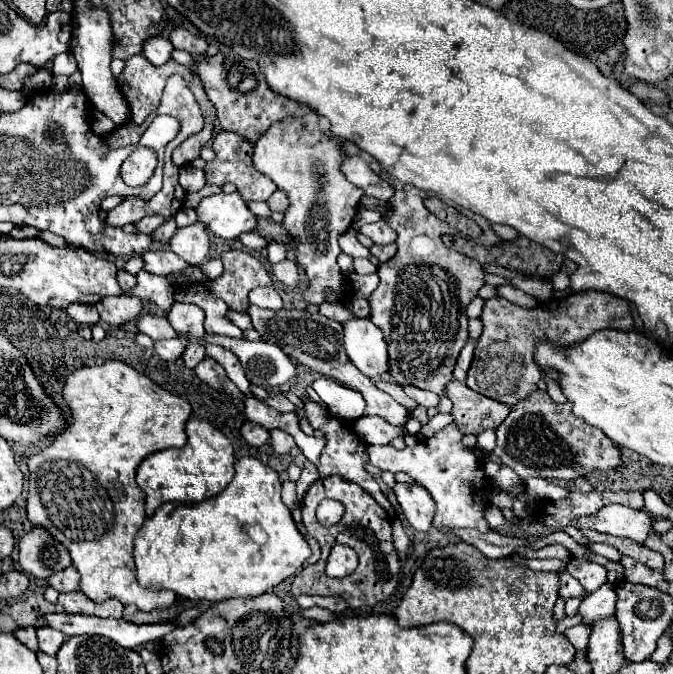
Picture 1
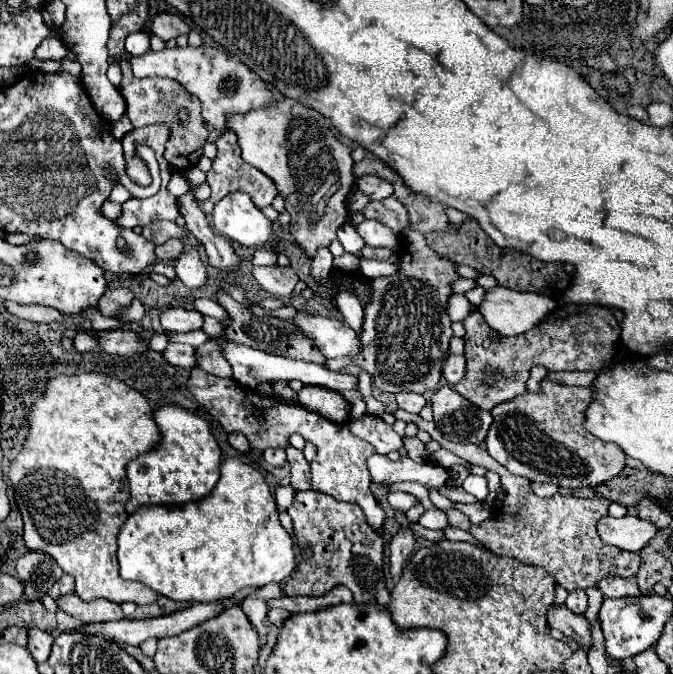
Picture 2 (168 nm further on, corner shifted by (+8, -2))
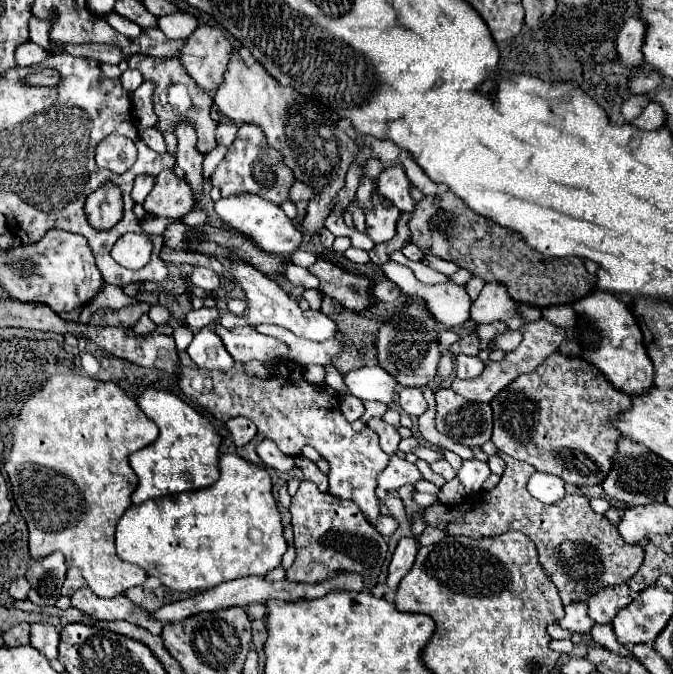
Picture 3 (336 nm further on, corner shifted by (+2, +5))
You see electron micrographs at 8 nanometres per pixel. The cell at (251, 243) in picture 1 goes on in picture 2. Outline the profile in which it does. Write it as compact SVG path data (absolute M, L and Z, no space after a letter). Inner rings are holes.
M266 248L256 250L252 262L254 262L254 266L276 266L276 252L266 250Z

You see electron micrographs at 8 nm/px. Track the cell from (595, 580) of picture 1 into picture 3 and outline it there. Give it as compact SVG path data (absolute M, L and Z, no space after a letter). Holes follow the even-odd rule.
M576 601L574 605L566 605L564 607L564 617L560 619L560 627L576 631L576 633L588 633L592 623L590 623L590 617L586 613L586 603Z

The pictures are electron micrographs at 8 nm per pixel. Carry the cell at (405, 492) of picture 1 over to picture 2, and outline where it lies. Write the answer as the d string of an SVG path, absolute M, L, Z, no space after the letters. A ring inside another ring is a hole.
M396 514L396 520L400 522L400 530L396 532L396 536L390 542L390 574L392 578L398 578L402 574L404 562L406 558L412 554L414 550L414 534L408 530L408 518L404 514Z

